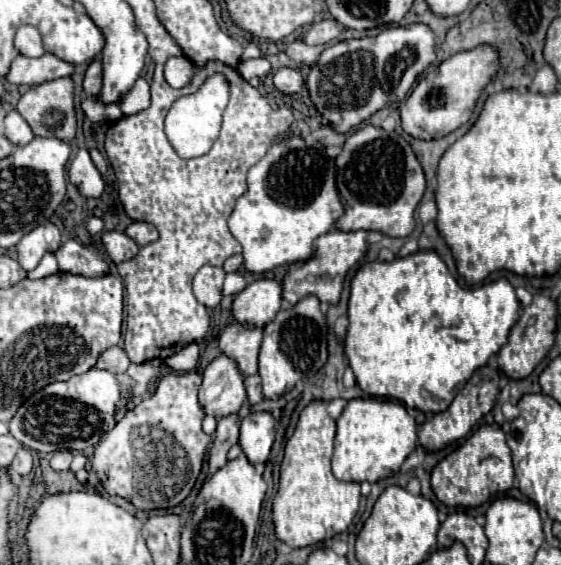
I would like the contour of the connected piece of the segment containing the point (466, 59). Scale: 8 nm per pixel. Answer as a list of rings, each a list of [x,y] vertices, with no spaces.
[[[489,44],[477,46],[467,52],[457,52],[455,56],[447,58],[439,68],[425,74],[417,82],[415,90],[401,104],[399,114],[403,130],[413,138],[421,140],[443,138],[449,132],[457,130],[461,124],[465,124],[471,118],[479,94],[483,92],[485,84],[495,76],[497,70],[499,70],[497,50]]]

